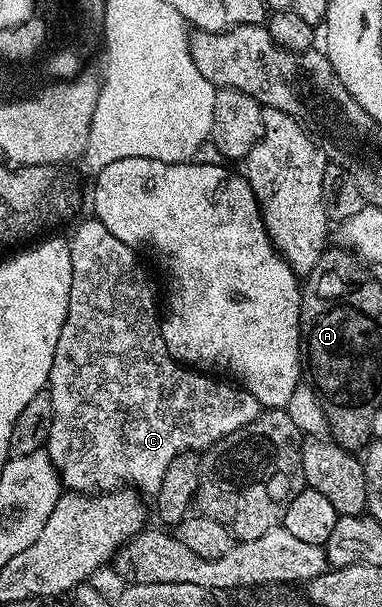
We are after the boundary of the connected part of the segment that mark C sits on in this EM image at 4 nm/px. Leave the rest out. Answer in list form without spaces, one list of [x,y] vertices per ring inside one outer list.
[[[89,216],[86,222],[79,223],[73,230],[73,238],[68,239],[68,244],[71,252],[71,300],[67,308],[67,320],[63,320],[63,332],[59,332],[59,344],[55,344],[55,360],[51,360],[51,372],[47,387],[53,409],[51,432],[47,443],[49,459],[55,464],[57,473],[61,476],[62,487],[69,492],[93,492],[96,490],[108,492],[125,487],[136,488],[141,492],[156,491],[157,487],[161,485],[167,466],[171,464],[171,460],[175,456],[179,456],[185,450],[205,452],[216,447],[226,436],[262,417],[263,407],[255,400],[255,396],[251,396],[251,392],[247,392],[242,387],[230,384],[225,380],[218,380],[208,373],[186,368],[169,355],[169,350],[165,347],[165,341],[161,335],[159,302],[157,306],[156,300],[153,299],[153,286],[149,283],[144,268],[137,263],[138,255],[130,246],[123,244],[123,240],[111,236],[111,232],[107,232],[107,228],[103,228],[103,224],[96,216]]]

